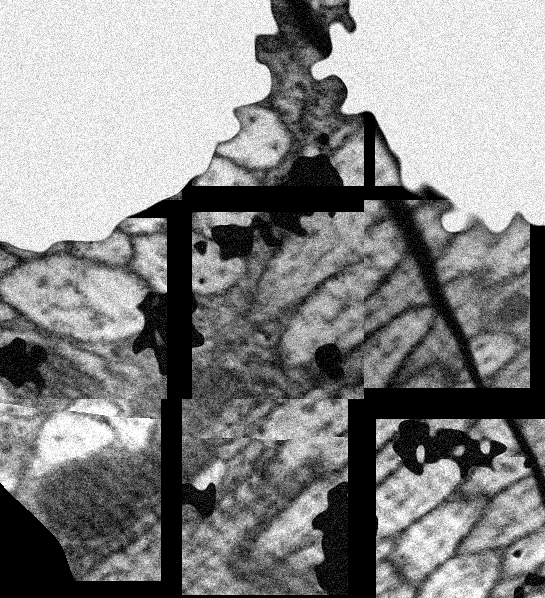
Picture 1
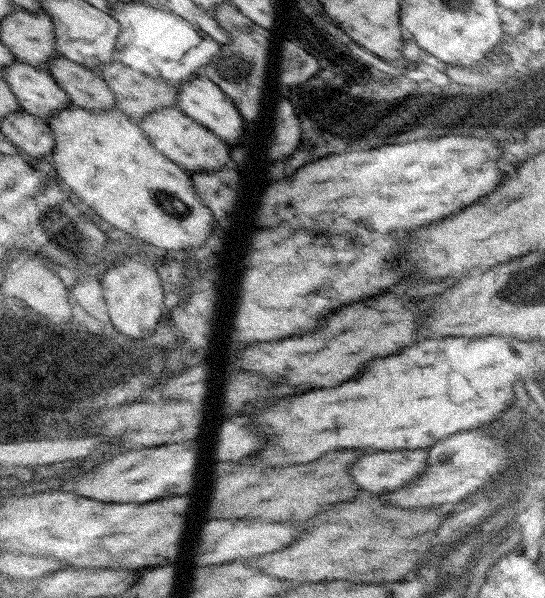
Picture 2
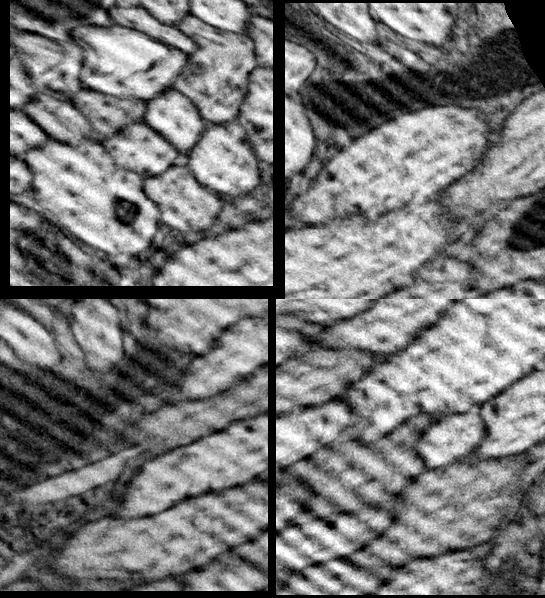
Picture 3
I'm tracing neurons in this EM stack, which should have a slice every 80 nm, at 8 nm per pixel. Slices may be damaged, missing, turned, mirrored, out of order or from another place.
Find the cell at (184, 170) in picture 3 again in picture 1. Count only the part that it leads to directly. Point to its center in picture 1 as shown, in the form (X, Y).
(208, 267)

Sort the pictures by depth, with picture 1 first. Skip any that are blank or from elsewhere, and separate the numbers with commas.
1, 3, 2

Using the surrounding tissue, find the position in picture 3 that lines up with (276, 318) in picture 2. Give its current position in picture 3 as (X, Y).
(314, 308)

